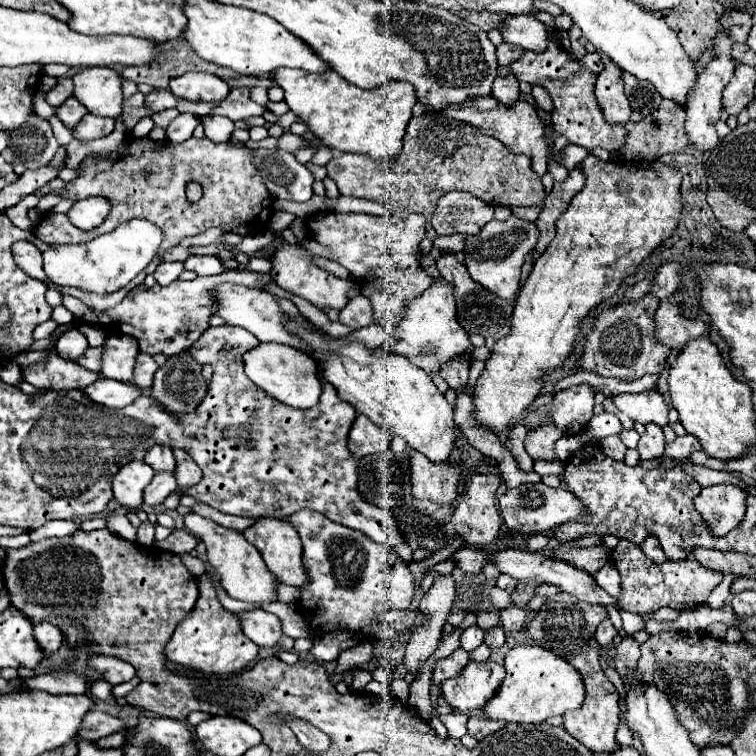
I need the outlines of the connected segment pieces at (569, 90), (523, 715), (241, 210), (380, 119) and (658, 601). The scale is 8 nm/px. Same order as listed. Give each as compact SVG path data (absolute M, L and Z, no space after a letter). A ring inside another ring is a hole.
M546 25L548 29L548 49L542 53L536 51L524 51L514 63L510 63L512 73L518 81L526 83L538 83L548 89L554 111L552 111L552 129L568 139L568 143L586 147L586 149L606 149L614 153L620 149L626 129L618 125L608 125L600 113L600 107L596 105L594 97L594 73L592 71L580 71L580 63L574 63L574 59L568 57L568 53L558 45L556 41L556 29Z
M518 645L510 649L504 659L506 677L500 683L494 697L482 707L482 715L488 719L502 719L508 723L544 723L548 717L564 715L566 711L574 711L584 701L584 685L580 683L580 673L572 665L566 665L564 659L556 657L552 651L536 647L536 645Z
M128 137L118 151L114 153L102 153L102 155L90 155L86 157L84 163L84 173L70 181L66 187L62 187L62 197L68 199L86 199L86 197L94 197L94 195L102 195L112 199L112 213L108 215L106 223L102 227L84 231L74 227L66 215L56 215L52 211L44 213L40 219L40 225L34 229L36 239L44 241L44 243L88 243L92 239L96 239L102 233L112 231L114 227L118 227L120 223L128 221L128 219L148 219L154 225L158 225L164 233L164 241L162 241L162 249L156 255L156 259L152 261L152 265L140 273L130 285L122 287L118 291L118 295L90 295L86 291L78 291L78 289L70 289L70 287L58 287L54 285L58 291L68 293L68 295L76 295L80 297L88 307L96 309L96 311L106 311L110 307L114 307L116 303L120 303L124 299L124 295L142 283L142 279L146 277L146 273L152 273L152 269L156 265L162 263L164 251L170 247L180 245L182 239L186 237L194 237L200 235L204 229L218 225L224 231L232 231L238 235L250 235L250 233L260 233L268 219L270 219L270 205L272 205L272 197L266 189L266 185L262 183L262 177L254 165L254 155L250 153L250 149L246 145L236 147L232 143L214 143L208 141L206 137L202 139L194 139L190 137L184 143L164 143L164 141L152 141L152 139L134 139ZM144 145L158 145L156 153L154 151L144 151ZM188 181L198 181L204 187L202 199L196 203L190 203L184 195L186 183Z
M280 67L274 71L274 83L284 89L288 107L310 127L326 147L344 153L364 153L372 159L392 159L402 149L402 137L412 109L418 103L416 89L404 81L388 81L376 89L348 85L336 71L310 73L304 69Z
M620 539L616 549L612 549L612 561L622 577L624 593L620 605L624 611L632 611L632 613L650 613L660 607L672 607L684 611L704 605L708 593L722 581L722 573L704 567L694 559L654 563L642 553L642 549L636 543L628 539Z

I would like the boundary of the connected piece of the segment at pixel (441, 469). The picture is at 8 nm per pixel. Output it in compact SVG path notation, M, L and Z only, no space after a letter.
M410 451L410 481L412 495L432 499L440 505L452 503L458 495L462 469L450 461L432 463L418 451Z

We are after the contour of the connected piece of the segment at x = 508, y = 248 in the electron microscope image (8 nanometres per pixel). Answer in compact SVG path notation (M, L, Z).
M510 215L506 221L492 219L488 221L478 235L472 235L466 239L464 255L466 255L466 267L470 277L496 293L498 297L506 301L514 301L518 289L520 289L520 269L528 255L534 253L540 239L540 231L536 227L536 221L520 219L516 215Z

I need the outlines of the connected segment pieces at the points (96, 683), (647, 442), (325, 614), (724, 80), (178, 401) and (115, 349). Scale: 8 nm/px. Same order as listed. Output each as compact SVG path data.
M100 679L92 680L89 684L90 693L97 700L106 700L112 696L113 686L108 682Z
M648 423L646 425L646 433L638 441L640 459L642 461L648 461L648 459L662 457L664 455L664 445L666 445L666 441L664 441L662 427L660 425L654 425L654 423Z
M300 511L288 517L288 523L296 529L296 533L302 539L302 561L304 569L308 573L308 583L300 585L300 611L306 613L306 621L312 627L314 633L326 635L326 633L336 633L336 631L348 631L348 633L358 633L364 627L376 623L378 615L386 609L408 609L408 605L414 599L414 575L408 569L408 563L394 555L390 547L384 547L372 539L368 539L362 533L356 533L344 525L338 525L324 515L316 511Z
M720 29L714 35L710 51L714 53L714 57L706 65L706 69L696 75L696 83L694 83L692 91L688 93L688 105L686 105L686 133L690 137L690 143L694 143L702 151L718 145L718 135L716 135L714 125L716 125L716 121L720 119L720 113L722 113L722 103L720 103L722 89L728 85L728 81L732 79L734 69L738 65L736 59L732 57L732 37L730 37L728 29Z
M186 349L180 355L166 359L156 371L150 391L150 397L154 397L166 411L184 415L198 409L208 393L208 381L202 377L202 365Z
M110 335L102 363L102 375L118 381L132 381L136 355L140 353L138 341L128 335Z

